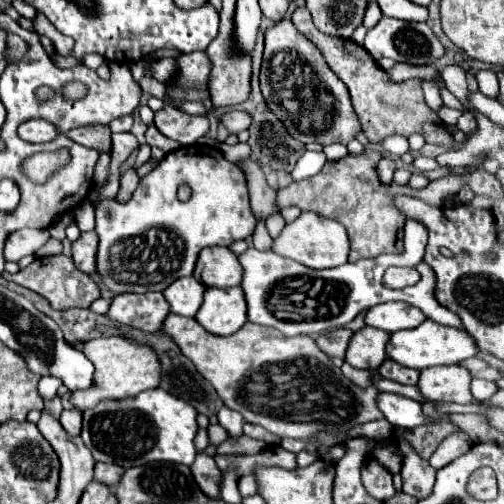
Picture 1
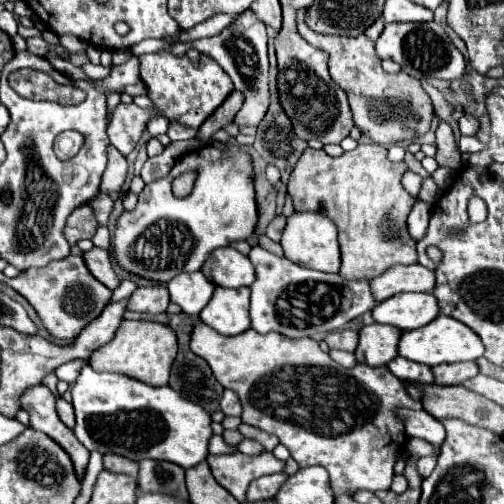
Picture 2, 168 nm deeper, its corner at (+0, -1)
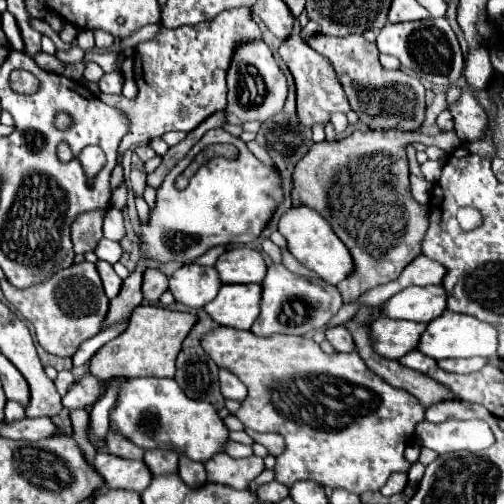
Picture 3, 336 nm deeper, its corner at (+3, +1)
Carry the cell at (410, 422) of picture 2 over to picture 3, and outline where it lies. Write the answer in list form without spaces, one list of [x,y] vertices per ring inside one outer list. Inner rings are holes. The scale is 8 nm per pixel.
[[[472,419],[472,421],[444,421],[444,423],[430,423],[422,421],[416,425],[416,439],[424,447],[436,451],[436,453],[450,453],[450,451],[482,451],[488,449],[494,443],[494,435],[486,421]]]

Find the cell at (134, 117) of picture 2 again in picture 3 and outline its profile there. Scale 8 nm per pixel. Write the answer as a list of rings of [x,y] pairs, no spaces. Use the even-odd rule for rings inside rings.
[[[238,7],[238,9],[222,11],[220,15],[216,15],[212,19],[212,23],[204,21],[204,23],[198,23],[198,25],[190,25],[190,27],[184,25],[184,27],[178,27],[178,29],[162,27],[160,33],[154,35],[154,39],[138,43],[138,47],[134,51],[138,97],[136,99],[126,99],[124,95],[98,93],[100,101],[104,101],[110,107],[116,107],[116,109],[124,111],[130,117],[130,131],[124,135],[118,153],[122,155],[132,145],[146,143],[154,137],[160,137],[160,135],[168,133],[168,131],[188,133],[194,127],[198,127],[200,121],[204,121],[206,117],[222,111],[226,107],[226,71],[228,71],[228,63],[232,61],[236,43],[244,45],[244,43],[252,43],[252,41],[262,41],[262,31],[254,23],[254,19],[250,17],[250,9],[248,7]]]

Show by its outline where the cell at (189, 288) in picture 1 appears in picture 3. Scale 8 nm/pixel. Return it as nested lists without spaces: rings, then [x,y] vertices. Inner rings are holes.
[[[182,265],[170,277],[170,291],[176,301],[188,307],[204,307],[222,287],[218,271],[202,265]]]

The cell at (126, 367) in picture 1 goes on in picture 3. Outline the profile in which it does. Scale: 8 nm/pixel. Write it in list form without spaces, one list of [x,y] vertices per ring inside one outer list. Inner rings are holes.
[[[140,305],[132,313],[128,329],[92,357],[90,373],[102,381],[112,377],[174,377],[176,357],[194,323],[196,315],[192,313],[170,311],[160,305]]]

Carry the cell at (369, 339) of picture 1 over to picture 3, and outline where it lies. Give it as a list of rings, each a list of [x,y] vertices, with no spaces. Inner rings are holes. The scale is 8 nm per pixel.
[[[378,317],[370,327],[370,337],[374,349],[380,355],[384,355],[386,359],[400,359],[408,351],[416,349],[424,329],[426,329],[424,323]]]

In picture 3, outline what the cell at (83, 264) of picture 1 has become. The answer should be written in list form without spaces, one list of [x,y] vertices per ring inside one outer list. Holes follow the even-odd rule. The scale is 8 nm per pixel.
[[[98,261],[98,263],[96,263],[96,267],[98,267],[98,273],[100,273],[100,277],[102,277],[106,297],[108,297],[108,299],[114,299],[114,297],[120,293],[122,279],[114,273],[112,265],[110,265],[110,263],[106,263],[106,261]]]

